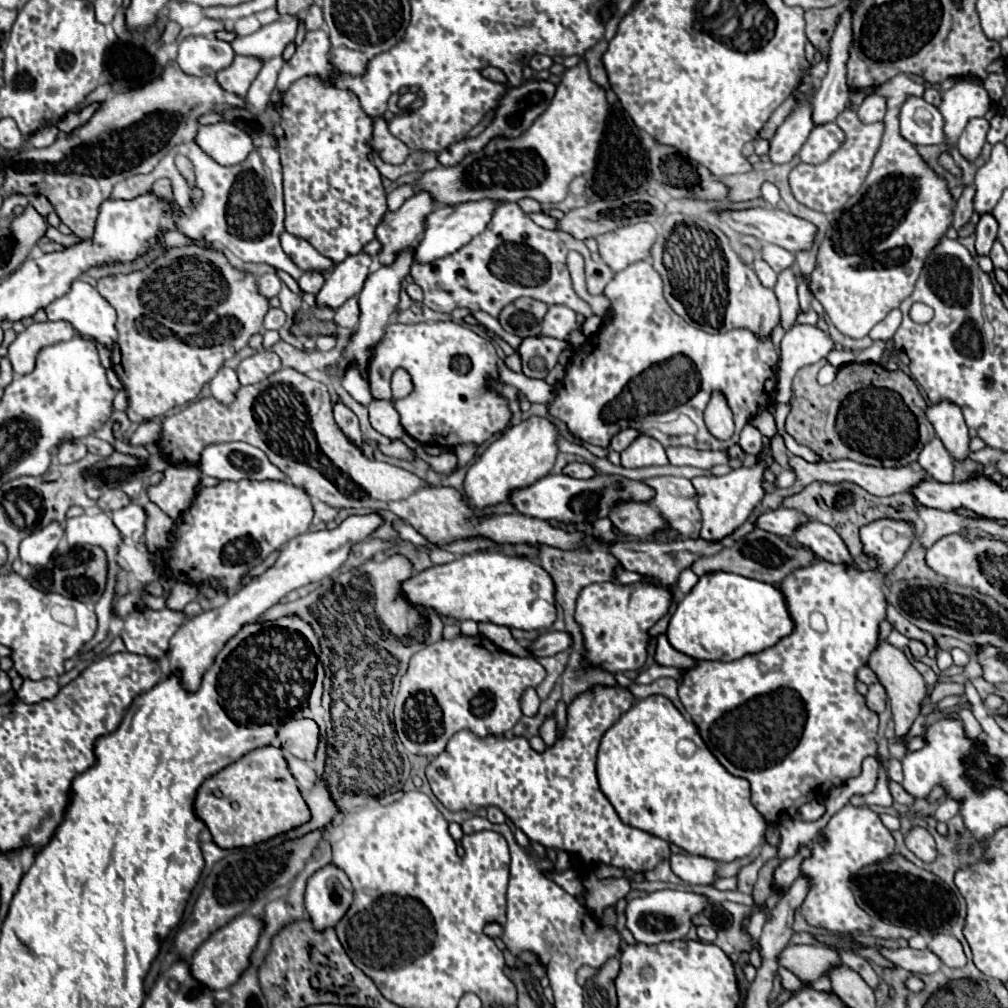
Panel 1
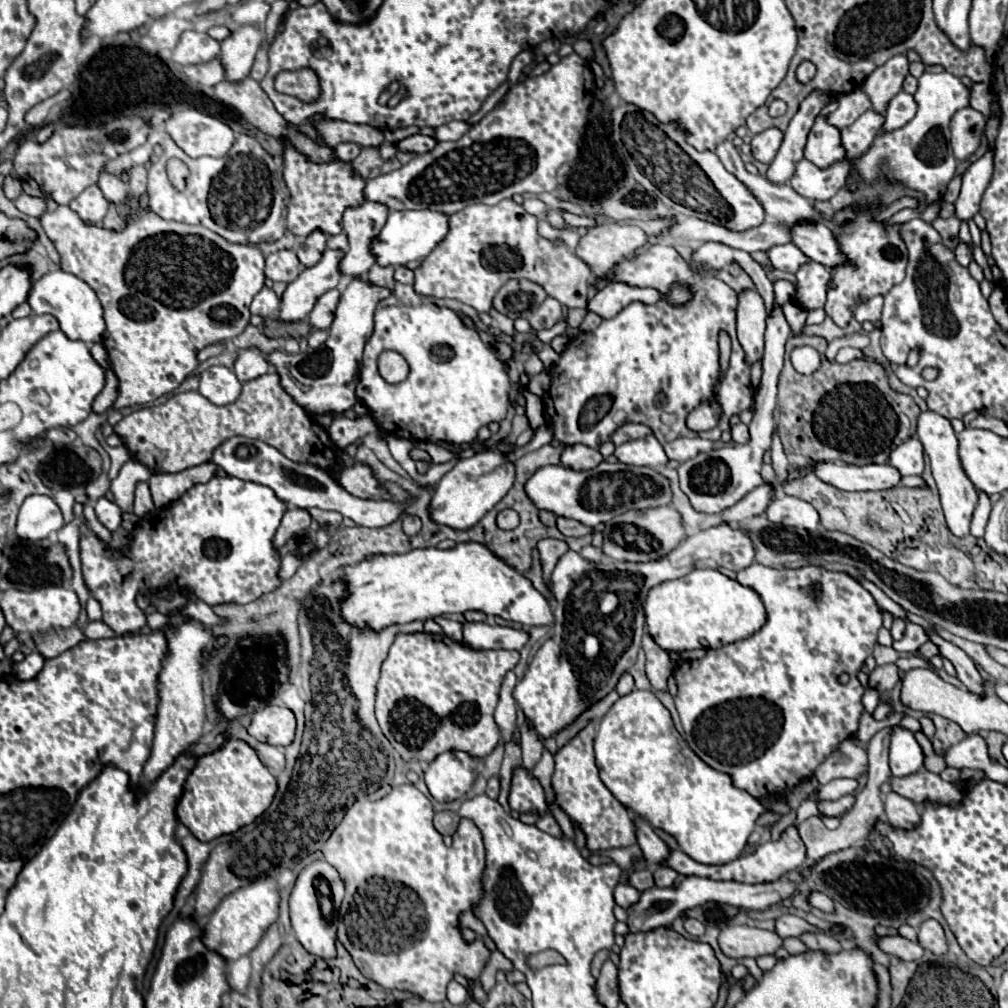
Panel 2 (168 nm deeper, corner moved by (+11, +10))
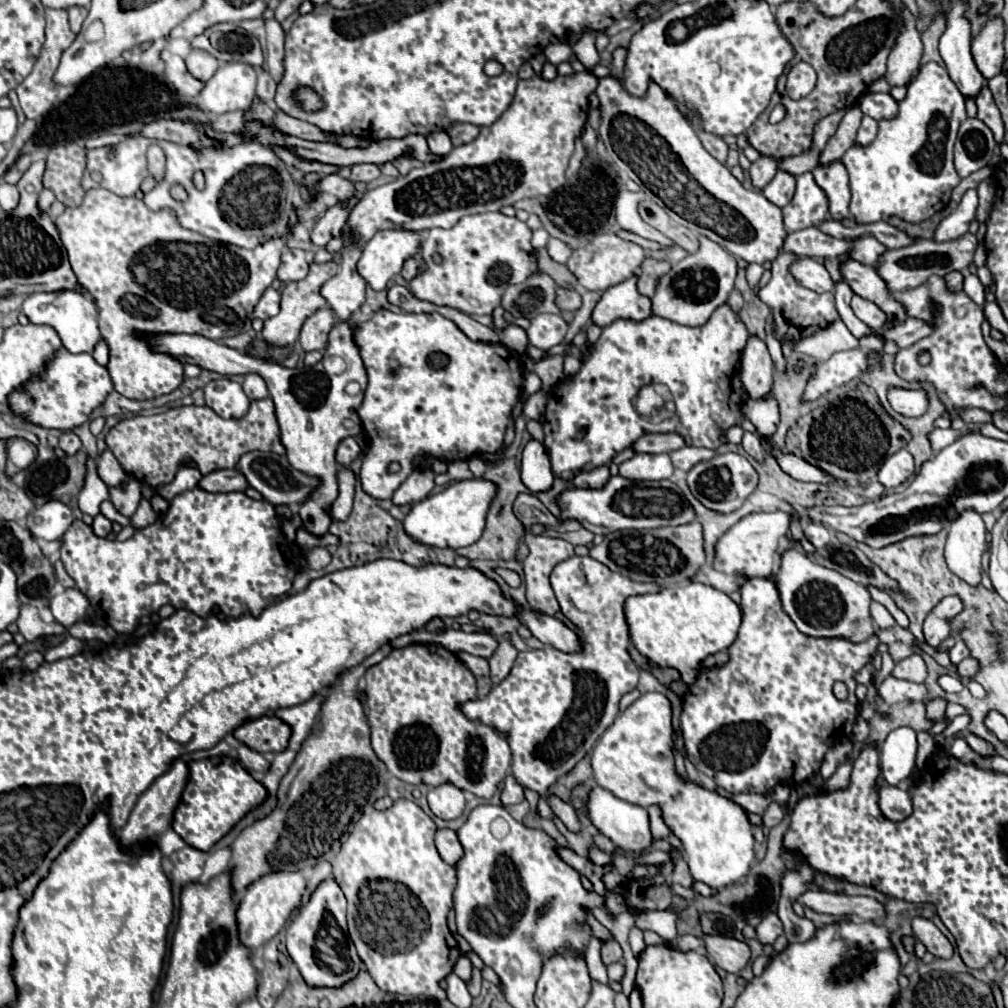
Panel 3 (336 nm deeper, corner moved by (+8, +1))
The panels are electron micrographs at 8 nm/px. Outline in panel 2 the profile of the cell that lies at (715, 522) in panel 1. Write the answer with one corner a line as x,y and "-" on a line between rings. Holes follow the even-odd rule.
773,306
773,310
767,316
767,330
765,330
765,354
763,354
763,378
757,388
757,400
755,400
755,414
753,422
749,424
751,440
745,446
723,446
713,452
697,454
695,458
683,462
679,466
679,480
681,490
687,494
691,506
697,512
703,514
719,514
721,510
731,508
737,504
747,492
757,488
757,484
763,482
761,478
761,466
763,466
763,454
771,446
771,434
775,430
773,412
777,408
777,378
783,368
783,354
785,354
785,342
791,336
789,324
783,316
781,306

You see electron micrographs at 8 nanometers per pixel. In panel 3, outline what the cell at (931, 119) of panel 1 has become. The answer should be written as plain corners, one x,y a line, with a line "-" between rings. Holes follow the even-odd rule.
868,93
860,101
860,109
864,115
870,115
872,119
888,119
896,117
896,101
890,93

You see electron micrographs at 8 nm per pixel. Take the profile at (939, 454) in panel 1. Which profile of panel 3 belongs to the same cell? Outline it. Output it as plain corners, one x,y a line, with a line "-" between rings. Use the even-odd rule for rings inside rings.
900,449
884,461
884,465
878,471
878,481
884,485
886,491
890,491
902,485
912,475
914,475
914,459
906,449

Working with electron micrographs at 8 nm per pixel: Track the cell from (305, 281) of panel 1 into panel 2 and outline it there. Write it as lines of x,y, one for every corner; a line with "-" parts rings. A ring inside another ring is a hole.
313,232
313,236
303,238
301,244
299,244
299,248
295,250
299,262
305,268
315,266
321,260
321,254
325,250
325,242
327,242
327,236
321,236
321,232

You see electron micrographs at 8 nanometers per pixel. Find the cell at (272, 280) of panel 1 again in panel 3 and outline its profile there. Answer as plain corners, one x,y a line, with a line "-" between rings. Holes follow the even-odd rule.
286,249
282,253
282,263
278,267
278,279
288,281
300,281
300,277
308,275
308,257
302,249

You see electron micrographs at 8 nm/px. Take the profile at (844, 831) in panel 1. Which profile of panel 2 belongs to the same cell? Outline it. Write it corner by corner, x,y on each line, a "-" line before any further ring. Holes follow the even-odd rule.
815,890
809,894
809,904
825,914
831,914
835,910
835,904
833,904
833,898
829,898
825,892
821,890

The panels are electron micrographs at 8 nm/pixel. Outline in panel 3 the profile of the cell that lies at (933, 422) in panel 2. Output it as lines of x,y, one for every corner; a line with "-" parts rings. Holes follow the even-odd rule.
962,513
950,525
944,559
948,569
978,587
982,581
982,557
986,551
986,527
978,513

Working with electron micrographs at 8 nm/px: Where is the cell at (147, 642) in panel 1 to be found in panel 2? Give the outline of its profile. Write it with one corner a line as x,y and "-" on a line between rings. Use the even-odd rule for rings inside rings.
213,476
209,482
189,488
177,502
163,508
161,514
141,518
131,534
131,542
125,554
113,556
113,550
107,544
103,544
95,534
85,532
81,538
83,576
91,596
95,596
103,608
103,622
117,636
139,634
139,628
147,626
147,614
135,604
137,592
155,594
159,590
189,590
195,594
195,598
215,606
219,602
247,604
261,594
275,590
279,586
279,556
271,540
285,512
287,504
279,500
269,486
245,482
233,476

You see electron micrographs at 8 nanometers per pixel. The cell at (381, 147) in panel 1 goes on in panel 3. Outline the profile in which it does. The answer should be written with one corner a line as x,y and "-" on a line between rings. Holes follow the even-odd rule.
276,109
272,123
274,123
282,133
288,133
288,135
294,135
294,137
300,137
300,139
308,139
308,141
328,141
328,133
316,129
316,125
312,125
312,123
294,119
294,117
286,115
286,113
280,111
280,109

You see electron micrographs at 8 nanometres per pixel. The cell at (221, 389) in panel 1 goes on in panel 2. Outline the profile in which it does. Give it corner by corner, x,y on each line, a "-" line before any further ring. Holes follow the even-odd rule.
211,366
199,378
201,378
199,392
217,406
231,404
233,400
237,400
241,392
241,382
233,374
233,370
225,366

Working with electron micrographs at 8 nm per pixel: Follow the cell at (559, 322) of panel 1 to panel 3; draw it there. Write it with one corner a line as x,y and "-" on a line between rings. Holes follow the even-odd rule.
544,313
530,321
530,327
526,329
526,333
528,333
530,345
548,351
550,347
564,341
566,329
568,329
568,323
560,315

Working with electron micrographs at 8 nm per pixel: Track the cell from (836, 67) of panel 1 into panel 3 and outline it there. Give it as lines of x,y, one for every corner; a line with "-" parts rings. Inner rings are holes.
778,171
776,177
762,189
762,195
770,203
774,203
778,207
784,207
784,205
790,203
792,195
794,195
794,189
796,189
796,179
786,171

